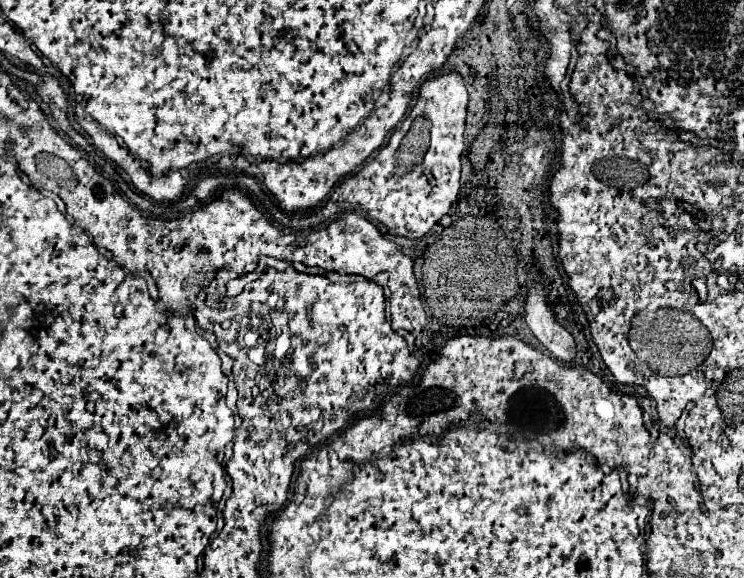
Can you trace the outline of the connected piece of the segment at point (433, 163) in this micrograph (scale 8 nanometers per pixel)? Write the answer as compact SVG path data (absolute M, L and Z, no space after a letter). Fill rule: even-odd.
M459 73L423 81L417 103L387 145L361 171L341 183L343 201L357 203L357 209L373 209L373 219L383 223L393 237L423 237L449 211L459 193L467 101L467 87Z

